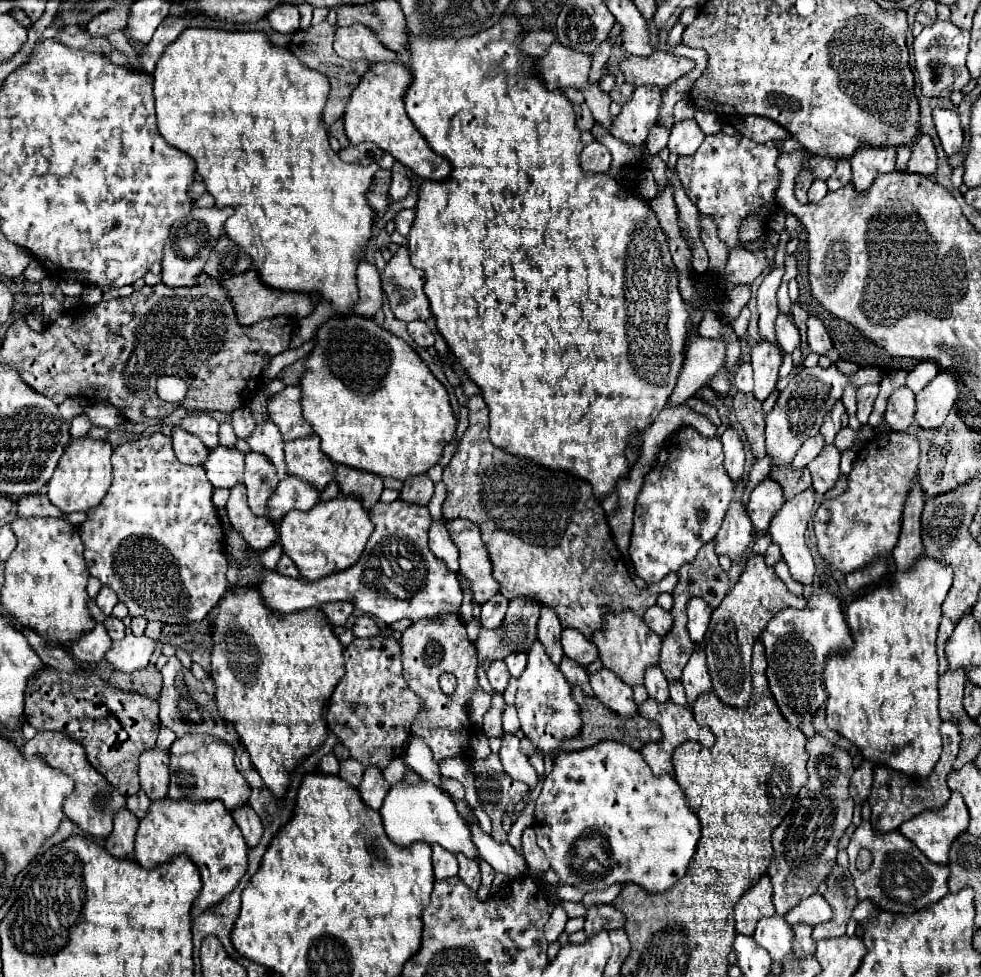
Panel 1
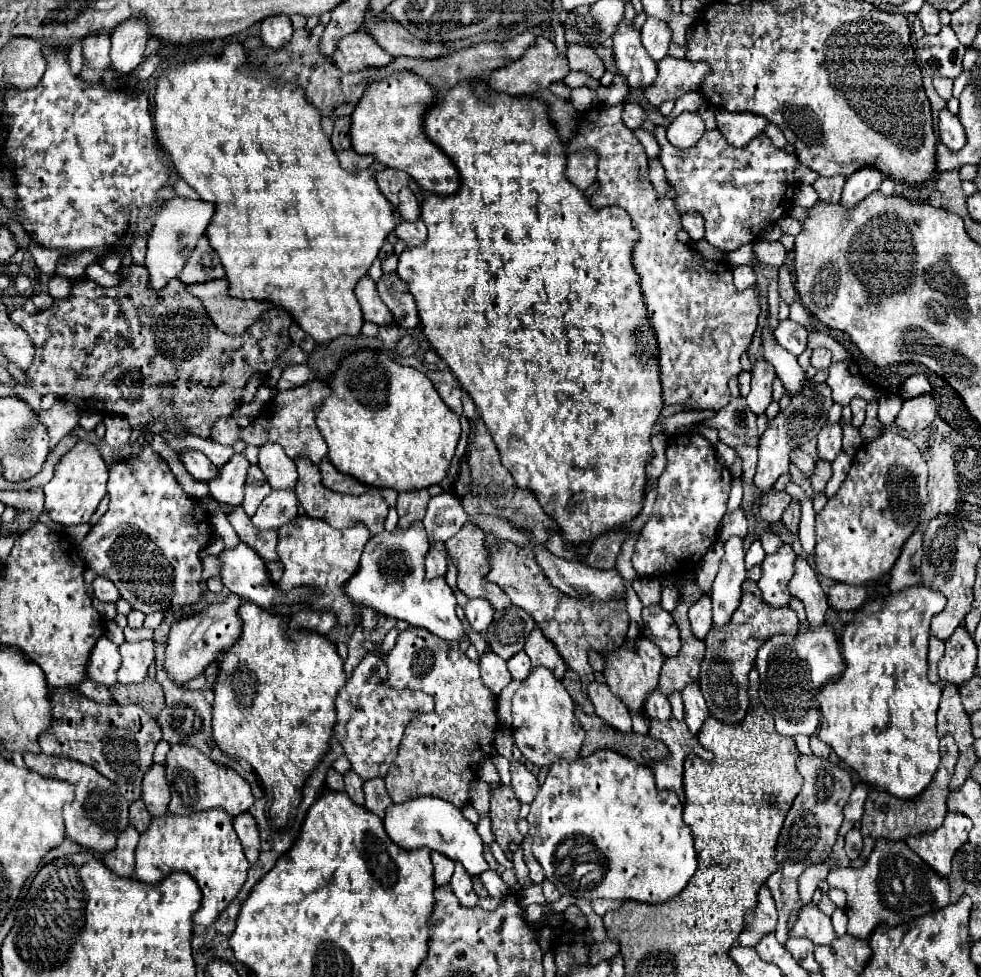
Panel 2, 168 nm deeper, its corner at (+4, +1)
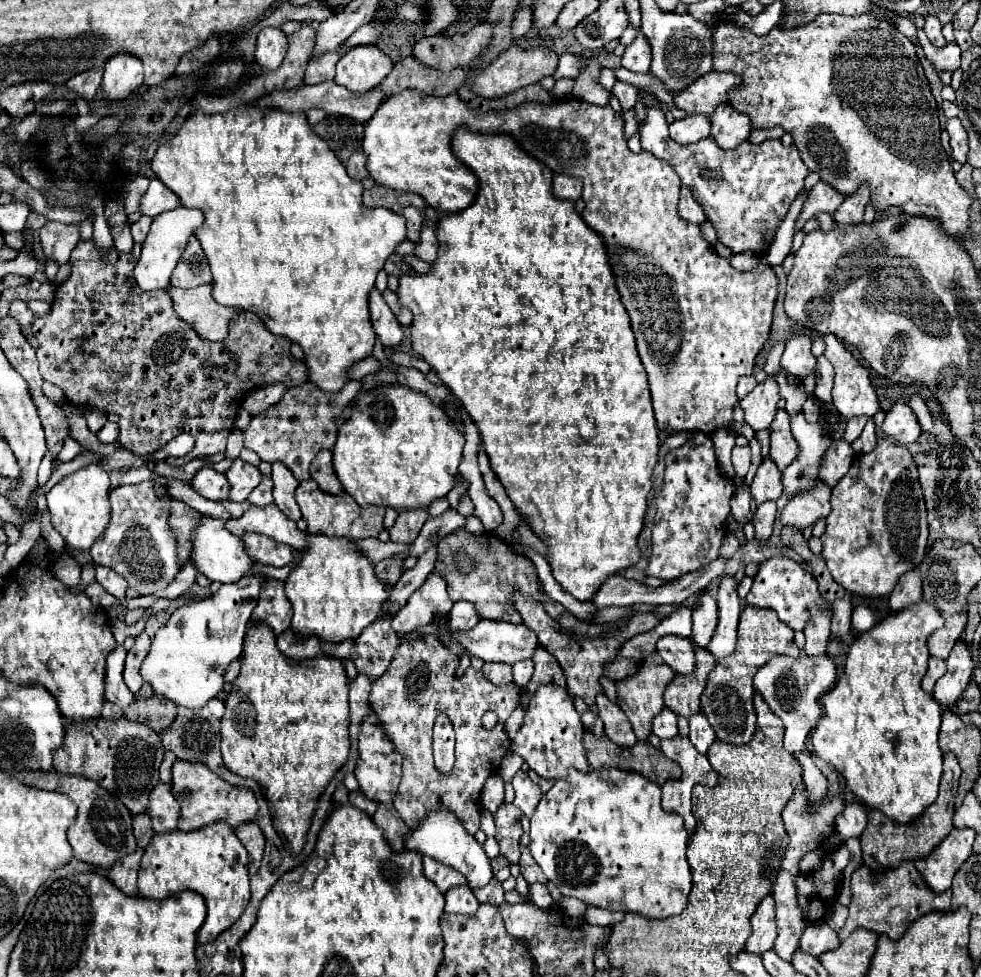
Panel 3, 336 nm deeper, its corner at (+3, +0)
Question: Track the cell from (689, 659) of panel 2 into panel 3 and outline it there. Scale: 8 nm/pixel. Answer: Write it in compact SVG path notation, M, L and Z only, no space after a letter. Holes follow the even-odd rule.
M694 647L694 655L696 655L694 671L688 675L676 673L672 683L668 683L668 687L664 689L666 707L684 717L690 717L692 713L700 711L700 695L704 691L706 677L716 665L714 655L702 647Z

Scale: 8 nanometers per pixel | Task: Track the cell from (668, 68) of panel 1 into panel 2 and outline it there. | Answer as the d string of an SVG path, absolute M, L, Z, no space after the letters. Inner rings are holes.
M663 58L659 64L659 76L653 86L647 88L647 100L651 106L659 108L667 100L677 100L689 90L699 90L705 82L711 66L707 62L689 62L677 58Z

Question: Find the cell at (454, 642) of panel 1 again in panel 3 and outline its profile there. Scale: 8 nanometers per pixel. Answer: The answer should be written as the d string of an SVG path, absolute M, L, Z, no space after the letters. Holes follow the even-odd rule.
M434 635L404 641L398 645L386 673L372 683L370 705L378 713L386 735L404 757L400 787L392 801L404 823L416 827L430 809L442 803L452 809L468 833L474 835L480 829L480 791L488 775L498 771L502 757L510 749L504 721L516 709L520 697L514 683L502 687L492 685L482 671L468 669L466 675L456 677L458 661L458 655ZM440 711L448 715L456 733L456 763L450 777L442 777L432 759L432 725ZM488 711L498 715L498 723L492 729L484 729L480 723Z

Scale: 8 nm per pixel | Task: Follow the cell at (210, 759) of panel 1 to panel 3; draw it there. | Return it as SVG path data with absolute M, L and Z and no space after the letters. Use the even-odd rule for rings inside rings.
M176 759L172 767L172 795L180 803L180 819L178 819L178 829L190 831L204 827L214 821L226 821L228 825L236 827L240 823L252 821L258 811L256 797L250 789L246 787L236 787L230 785L228 781L220 779L208 765L204 763L194 763L194 761L182 761Z

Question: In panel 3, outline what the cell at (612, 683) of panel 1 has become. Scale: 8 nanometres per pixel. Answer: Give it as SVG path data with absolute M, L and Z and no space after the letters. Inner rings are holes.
M604 693L596 695L596 705L598 705L598 715L604 723L604 731L608 733L608 737L622 747L632 747L636 743L636 735L624 711L614 701L610 701Z

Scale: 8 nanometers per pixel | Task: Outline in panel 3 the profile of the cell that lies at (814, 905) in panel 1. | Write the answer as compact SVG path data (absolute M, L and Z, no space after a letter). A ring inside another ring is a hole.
M824 921L808 925L804 935L800 937L800 947L812 955L820 955L824 951L836 949L838 945L840 945L840 941L838 941L836 931L830 929L830 925Z

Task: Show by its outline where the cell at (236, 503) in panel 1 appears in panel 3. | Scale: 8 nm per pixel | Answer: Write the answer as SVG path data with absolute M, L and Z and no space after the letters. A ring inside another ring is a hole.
M244 533L244 543L248 547L248 555L252 555L254 561L260 561L264 565L284 567L294 559L292 547L288 547L286 543L276 543L274 539L268 539L264 535Z

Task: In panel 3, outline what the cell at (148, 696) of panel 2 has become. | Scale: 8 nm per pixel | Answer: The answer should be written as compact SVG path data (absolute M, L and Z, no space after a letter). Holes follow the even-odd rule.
M152 695L148 699L136 697L132 705L124 709L124 717L140 723L148 723L156 733L168 729L172 719L176 717L176 705L164 697Z

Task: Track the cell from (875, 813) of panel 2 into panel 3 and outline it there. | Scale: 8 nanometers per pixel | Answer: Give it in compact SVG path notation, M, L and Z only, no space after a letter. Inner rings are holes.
M952 751L944 753L944 775L940 781L940 793L932 805L926 807L926 811L916 817L912 823L896 823L888 819L880 811L870 811L868 813L868 825L864 833L860 835L862 843L862 855L864 855L864 865L872 869L872 873L888 867L896 867L904 859L916 859L928 855L950 831L952 831L952 815L954 815L954 795L958 791L958 779L960 779L960 765L958 759Z

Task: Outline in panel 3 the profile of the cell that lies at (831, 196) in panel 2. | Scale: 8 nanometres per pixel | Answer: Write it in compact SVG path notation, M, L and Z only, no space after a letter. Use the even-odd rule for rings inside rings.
M818 181L808 193L808 199L806 199L806 203L802 207L802 213L800 213L800 217L798 217L796 225L794 225L794 231L800 231L800 227L820 211L826 211L826 213L832 215L842 201L844 201L842 193L838 193L828 183Z

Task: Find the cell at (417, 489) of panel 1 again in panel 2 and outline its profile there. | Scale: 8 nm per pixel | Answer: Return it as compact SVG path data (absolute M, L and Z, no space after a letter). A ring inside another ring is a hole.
M411 490L401 492L397 498L397 512L399 512L399 528L407 530L413 522L419 522L425 516L425 508L429 502L427 490Z

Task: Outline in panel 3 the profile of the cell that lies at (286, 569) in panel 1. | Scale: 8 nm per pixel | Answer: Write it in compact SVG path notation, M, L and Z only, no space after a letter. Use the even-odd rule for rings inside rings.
M262 573L250 575L246 579L240 579L238 583L222 585L218 589L218 593L214 593L214 595L210 595L206 599L200 599L200 601L196 601L192 605L178 607L172 613L168 623L162 625L158 629L156 637L152 639L150 653L144 659L142 669L140 669L144 681L148 681L152 685L156 695L170 699L176 705L196 709L196 707L206 705L212 697L216 697L222 691L222 685L224 685L222 675L224 675L226 667L230 665L230 661L234 661L234 659L238 659L242 655L242 643L244 643L244 635L246 635L246 625L248 625L250 615L252 615L252 611L256 607L256 599L258 599L258 595L260 595L260 591L264 587L264 581L266 581L266 575L262 575Z

